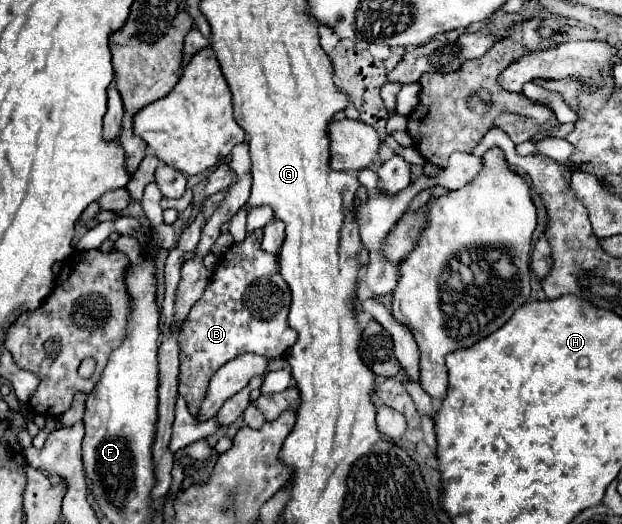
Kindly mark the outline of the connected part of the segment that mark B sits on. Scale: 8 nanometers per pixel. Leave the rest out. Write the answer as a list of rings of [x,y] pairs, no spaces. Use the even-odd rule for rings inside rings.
[[[262,229],[246,235],[242,243],[234,243],[220,263],[178,333],[180,375],[178,393],[186,399],[188,411],[196,415],[206,395],[210,377],[240,353],[256,353],[262,357],[284,357],[296,343],[296,331],[288,325],[290,289],[280,275],[274,255],[262,251]]]

